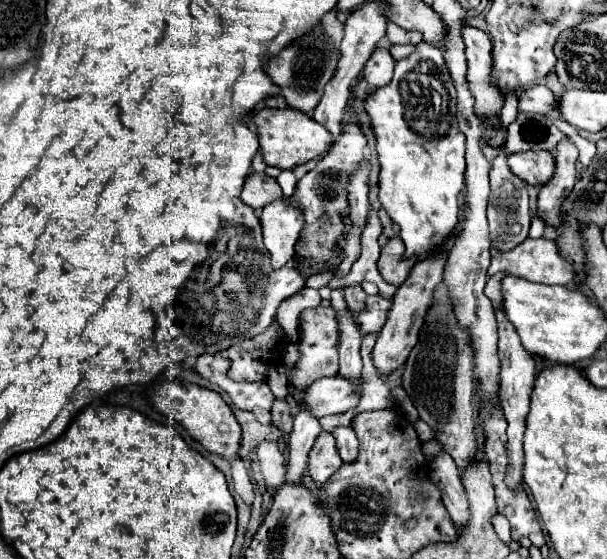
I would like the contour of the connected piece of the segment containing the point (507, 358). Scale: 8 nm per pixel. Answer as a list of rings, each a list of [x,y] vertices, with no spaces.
[[[497,272],[487,280],[485,296],[491,300],[495,318],[497,318],[497,334],[499,334],[499,360],[501,360],[501,384],[499,384],[499,400],[507,418],[507,454],[509,454],[509,468],[507,468],[507,486],[515,488],[521,486],[523,480],[523,434],[525,434],[525,418],[529,414],[529,396],[533,388],[533,374],[535,374],[535,360],[523,348],[513,324],[507,320],[503,310],[503,294],[501,294],[501,280],[505,272]]]

